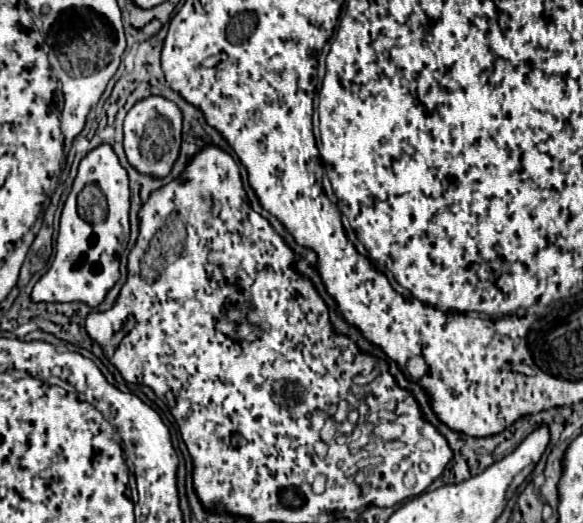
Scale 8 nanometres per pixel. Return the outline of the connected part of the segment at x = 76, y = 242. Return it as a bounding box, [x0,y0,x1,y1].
[31,145,129,307]

